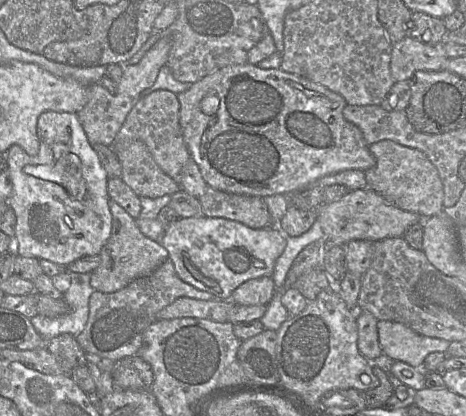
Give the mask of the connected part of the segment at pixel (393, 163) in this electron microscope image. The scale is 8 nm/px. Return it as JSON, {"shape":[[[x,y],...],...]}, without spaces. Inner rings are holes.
{"shape":[[[383,140],[368,146],[375,165],[364,172],[367,189],[370,189],[394,206],[427,219],[443,212],[443,185],[435,166],[421,151]]]}

